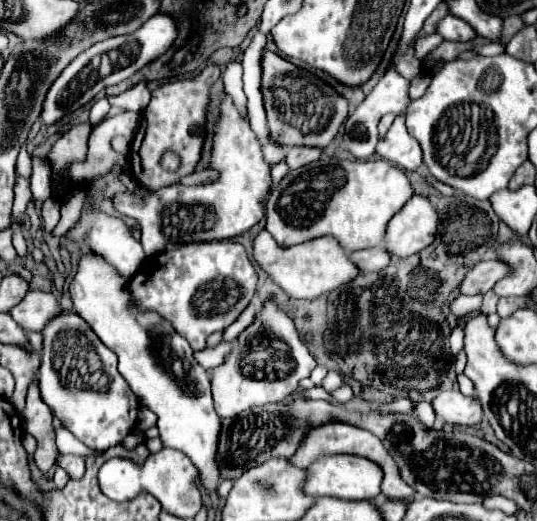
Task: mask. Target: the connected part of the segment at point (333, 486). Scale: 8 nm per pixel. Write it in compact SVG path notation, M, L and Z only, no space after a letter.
M327 455L317 459L309 469L309 479L305 491L313 497L339 497L339 499L375 499L381 493L383 469L371 459L363 459L359 455Z

